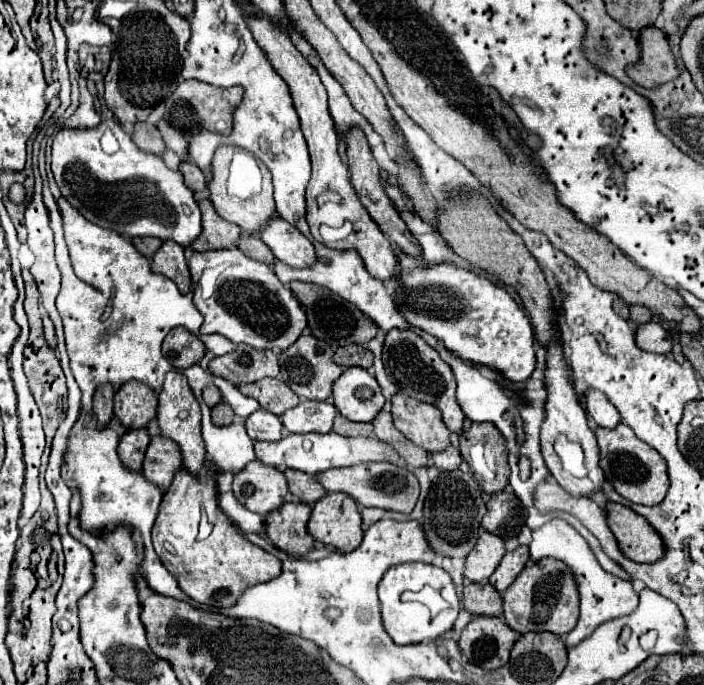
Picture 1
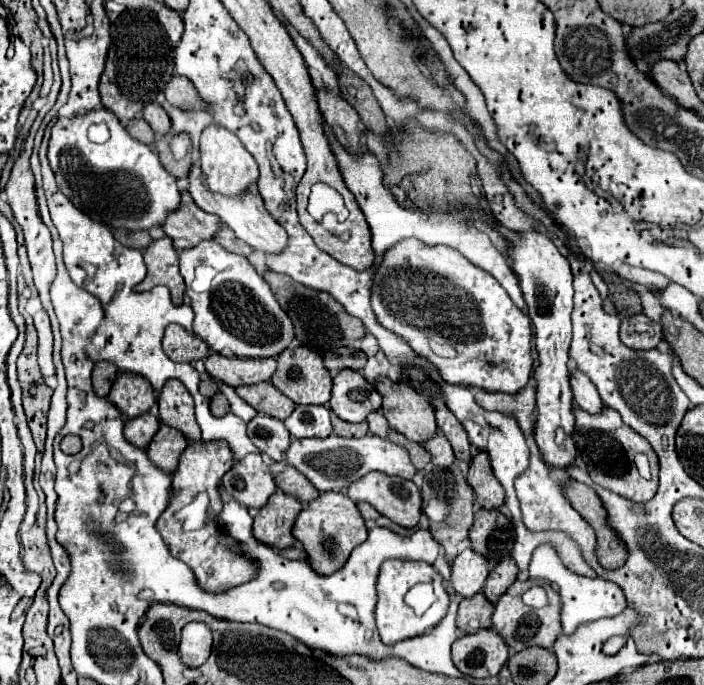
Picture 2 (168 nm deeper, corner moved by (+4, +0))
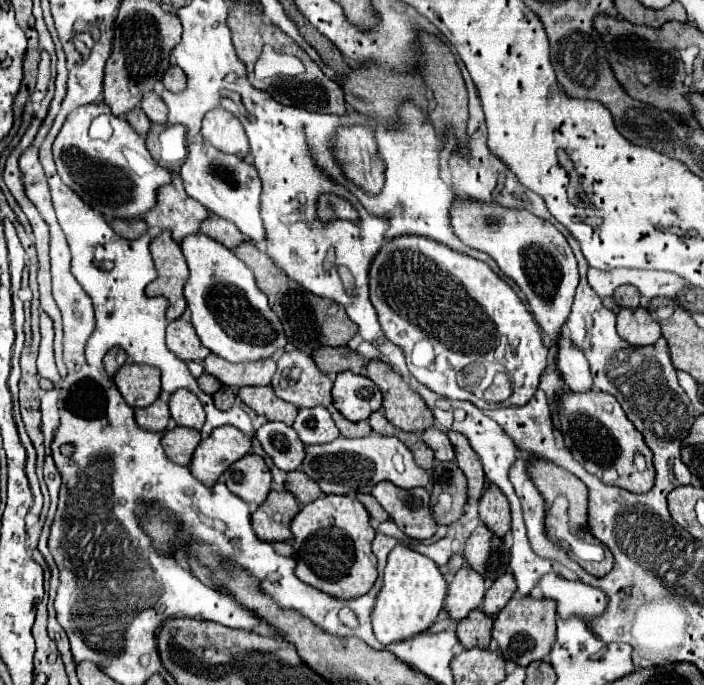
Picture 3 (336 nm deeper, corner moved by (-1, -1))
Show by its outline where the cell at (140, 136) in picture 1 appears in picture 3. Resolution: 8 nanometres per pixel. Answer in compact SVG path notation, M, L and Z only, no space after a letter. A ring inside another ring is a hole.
M135 107L129 115L125 115L125 119L131 123L131 127L135 127L135 131L137 131L141 137L147 137L147 131L149 131L149 127L151 127L151 121L149 121L149 117L147 117L139 107Z

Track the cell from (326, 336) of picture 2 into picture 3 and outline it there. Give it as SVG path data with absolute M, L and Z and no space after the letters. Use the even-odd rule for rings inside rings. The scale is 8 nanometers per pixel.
M245 239L239 247L235 247L235 255L253 271L257 279L257 287L261 287L261 291L267 295L269 305L273 307L273 311L281 319L281 325L285 327L285 335L289 343L293 343L297 349L311 353L313 349L319 349L325 345L339 347L339 345L345 345L357 333L357 325L345 315L345 309L341 305L329 299L321 299L309 293L307 289L303 289L301 285L297 285L273 263L273 259L267 253L259 251L253 245L253 241Z

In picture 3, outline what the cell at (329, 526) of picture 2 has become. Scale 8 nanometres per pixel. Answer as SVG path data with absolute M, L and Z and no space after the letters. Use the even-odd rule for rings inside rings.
M321 495L301 507L291 521L293 559L297 561L295 575L319 591L335 599L355 599L365 595L377 579L377 557L371 551L375 529L369 525L369 515L357 499L343 495Z

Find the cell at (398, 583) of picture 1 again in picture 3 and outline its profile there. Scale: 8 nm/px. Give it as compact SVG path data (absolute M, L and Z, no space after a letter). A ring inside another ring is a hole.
M397 545L389 553L383 587L377 595L377 601L371 613L375 639L381 645L389 645L389 643L403 641L407 637L427 631L429 625L435 621L437 613L443 609L445 593L447 593L447 583L439 567L429 557L405 545Z

